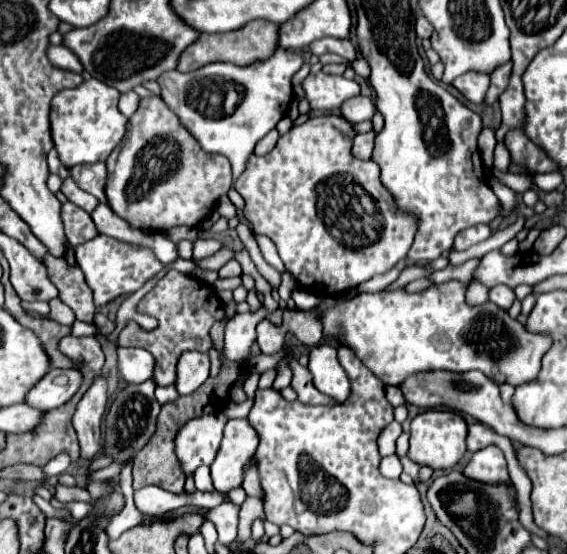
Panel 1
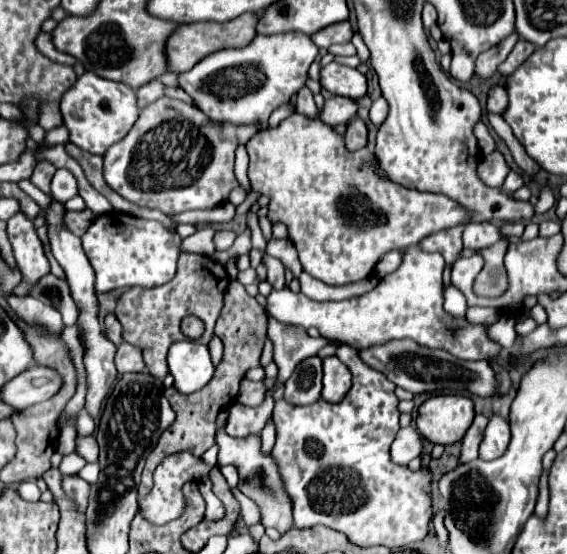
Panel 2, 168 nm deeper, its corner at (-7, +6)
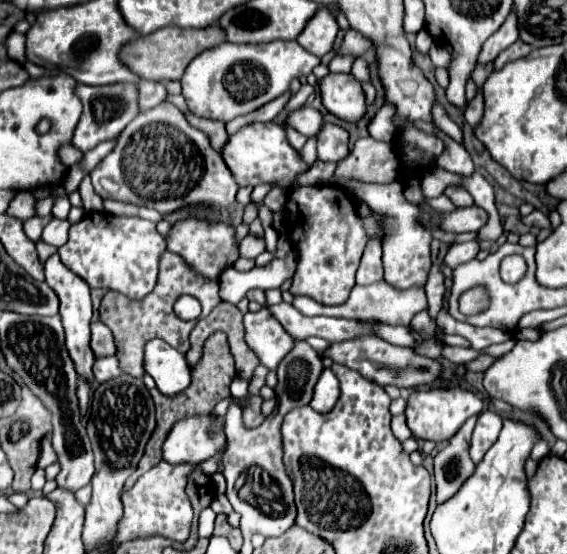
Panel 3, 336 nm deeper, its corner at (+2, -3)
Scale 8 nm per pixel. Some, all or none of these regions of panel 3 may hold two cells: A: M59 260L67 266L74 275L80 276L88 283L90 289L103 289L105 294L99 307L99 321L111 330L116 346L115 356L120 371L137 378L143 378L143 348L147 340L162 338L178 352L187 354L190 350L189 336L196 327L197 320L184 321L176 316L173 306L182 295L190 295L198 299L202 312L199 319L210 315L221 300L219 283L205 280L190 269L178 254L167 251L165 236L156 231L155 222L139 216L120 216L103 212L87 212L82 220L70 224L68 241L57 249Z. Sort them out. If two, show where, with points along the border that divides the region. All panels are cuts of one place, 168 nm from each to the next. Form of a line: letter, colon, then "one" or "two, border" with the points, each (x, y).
A: two, border (166, 251), (158, 257), (153, 288), (140, 299), (131, 299), (114, 289), (105, 291)

